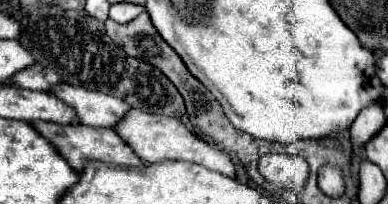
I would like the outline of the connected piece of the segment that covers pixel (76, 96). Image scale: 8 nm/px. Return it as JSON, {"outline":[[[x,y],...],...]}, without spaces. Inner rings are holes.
{"outline":[[[59,84],[49,90],[53,96],[63,100],[67,106],[71,106],[79,118],[79,122],[87,126],[105,126],[111,128],[131,106],[127,106],[123,100],[97,92],[97,90],[85,90],[69,84]]]}

